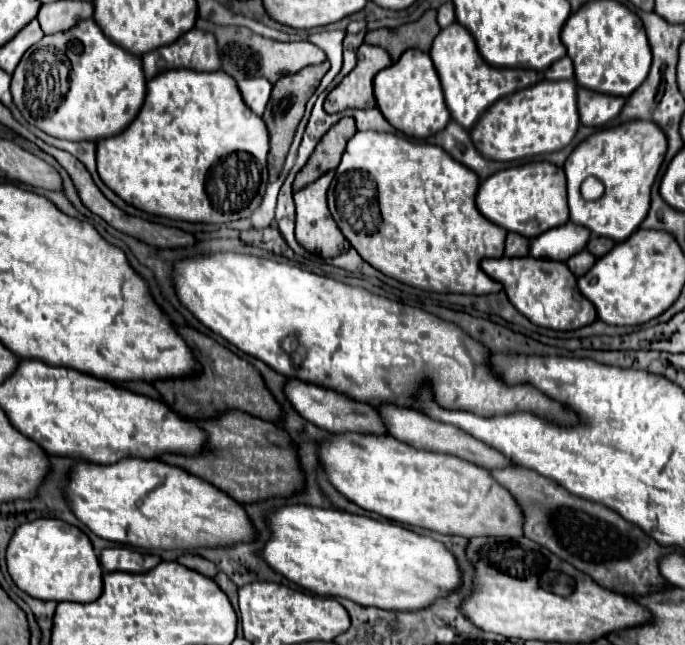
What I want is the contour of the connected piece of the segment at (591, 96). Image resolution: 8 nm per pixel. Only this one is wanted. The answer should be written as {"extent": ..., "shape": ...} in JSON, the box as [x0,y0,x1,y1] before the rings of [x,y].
{"extent":[578,88,624,126],"shape":[[[578,88],[578,114],[584,126],[604,126],[620,114],[624,108],[622,96],[606,96],[600,92],[590,92]]]}

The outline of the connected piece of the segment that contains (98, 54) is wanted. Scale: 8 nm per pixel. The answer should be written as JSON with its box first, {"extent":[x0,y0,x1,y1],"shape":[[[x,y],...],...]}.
{"extent":[12,18,146,140],"shape":[[[94,18],[80,20],[66,32],[44,36],[38,44],[26,50],[18,68],[12,74],[12,96],[22,116],[54,138],[64,140],[100,140],[122,132],[138,114],[146,94],[146,78],[142,60],[122,46],[114,44]]]}

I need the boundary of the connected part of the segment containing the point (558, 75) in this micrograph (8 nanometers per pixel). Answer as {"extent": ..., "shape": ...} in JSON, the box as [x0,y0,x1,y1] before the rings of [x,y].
{"extent":[546,56,574,80],"shape":[[[568,56],[556,60],[546,72],[548,80],[574,80],[574,68],[572,68],[572,60]]]}

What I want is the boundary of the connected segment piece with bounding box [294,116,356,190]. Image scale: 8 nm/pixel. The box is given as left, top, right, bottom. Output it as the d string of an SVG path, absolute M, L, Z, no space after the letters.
M344 116L342 120L338 120L326 132L326 136L322 136L318 148L312 152L312 156L306 162L306 166L296 174L294 190L300 190L306 184L318 180L324 172L334 170L340 164L340 158L342 158L342 152L346 148L346 142L354 136L354 132L356 132L354 118Z

